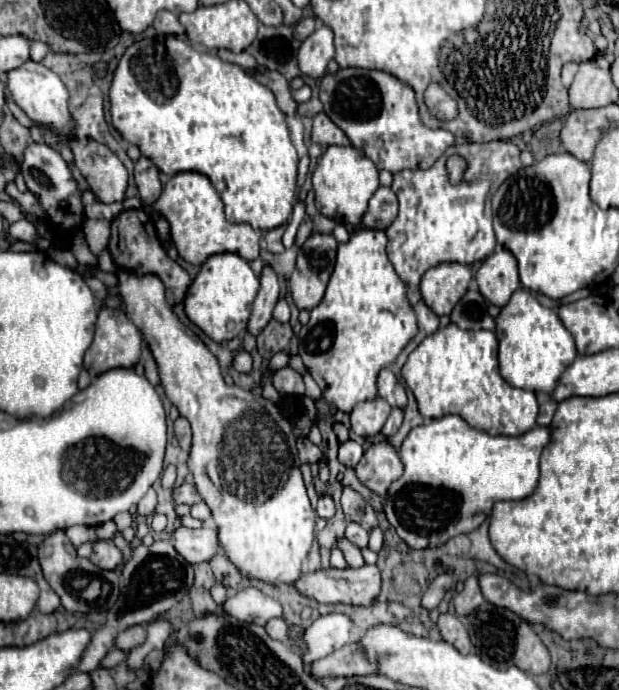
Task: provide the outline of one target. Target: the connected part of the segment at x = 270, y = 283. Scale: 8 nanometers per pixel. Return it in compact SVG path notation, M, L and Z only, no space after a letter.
M265 265L261 275L259 275L259 293L257 299L253 303L253 311L251 311L251 319L249 319L249 333L259 335L261 329L269 323L273 307L277 303L277 295L279 295L279 279L277 273L271 265Z

